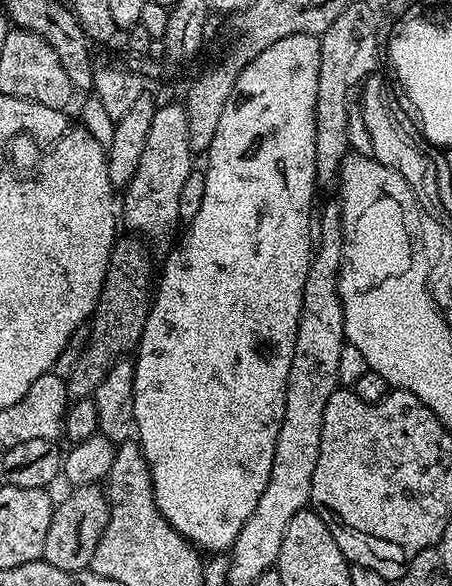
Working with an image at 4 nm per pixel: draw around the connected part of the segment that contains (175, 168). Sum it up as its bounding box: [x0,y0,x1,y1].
[121,101,193,241]

